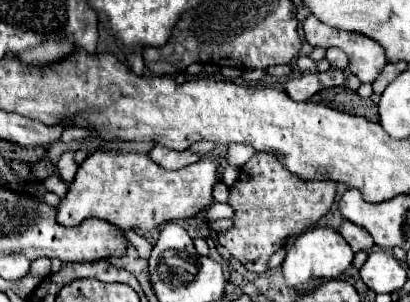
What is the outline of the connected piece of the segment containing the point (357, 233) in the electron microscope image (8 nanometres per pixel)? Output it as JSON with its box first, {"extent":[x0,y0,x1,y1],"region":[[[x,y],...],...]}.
{"extent":[339,222,375,252],"region":[[[343,222],[341,228],[339,228],[339,232],[341,232],[341,236],[347,240],[347,244],[351,246],[353,252],[359,252],[359,250],[371,250],[371,248],[375,246],[371,234],[369,234],[365,228],[357,226],[357,224]]]}

